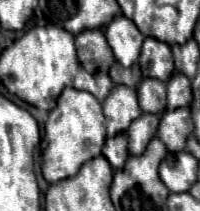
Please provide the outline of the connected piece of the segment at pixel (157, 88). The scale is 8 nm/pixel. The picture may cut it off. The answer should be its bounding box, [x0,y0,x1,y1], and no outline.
[137,79,167,113]

